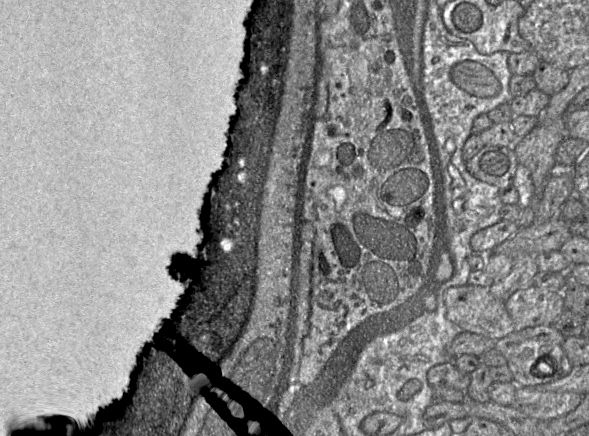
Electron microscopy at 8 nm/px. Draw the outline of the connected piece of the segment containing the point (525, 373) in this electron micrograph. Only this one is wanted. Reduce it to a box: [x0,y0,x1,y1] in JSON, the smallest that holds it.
[494,332,573,387]

